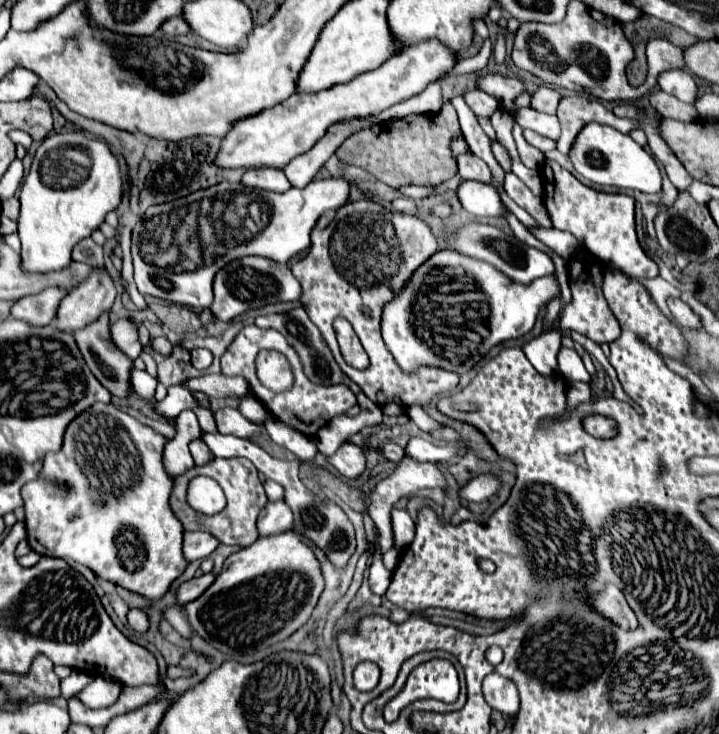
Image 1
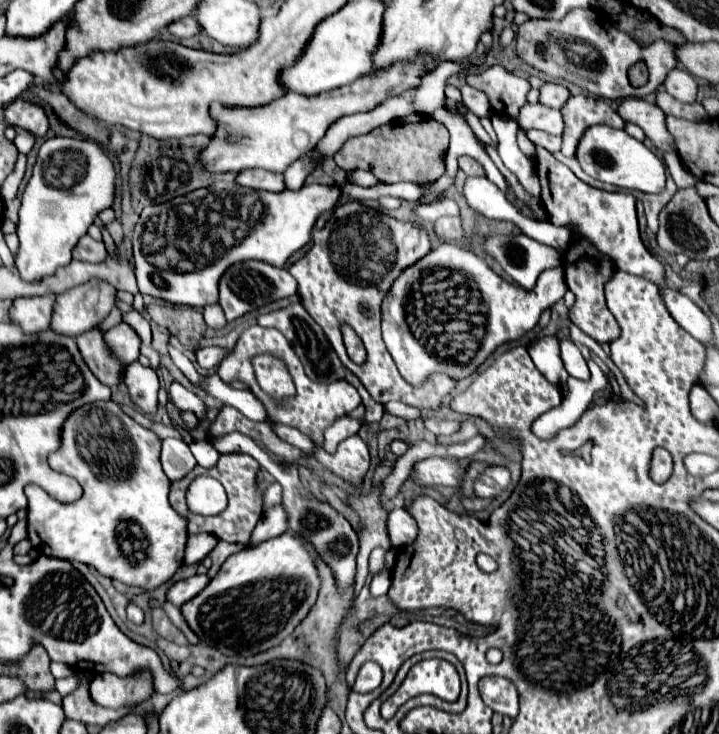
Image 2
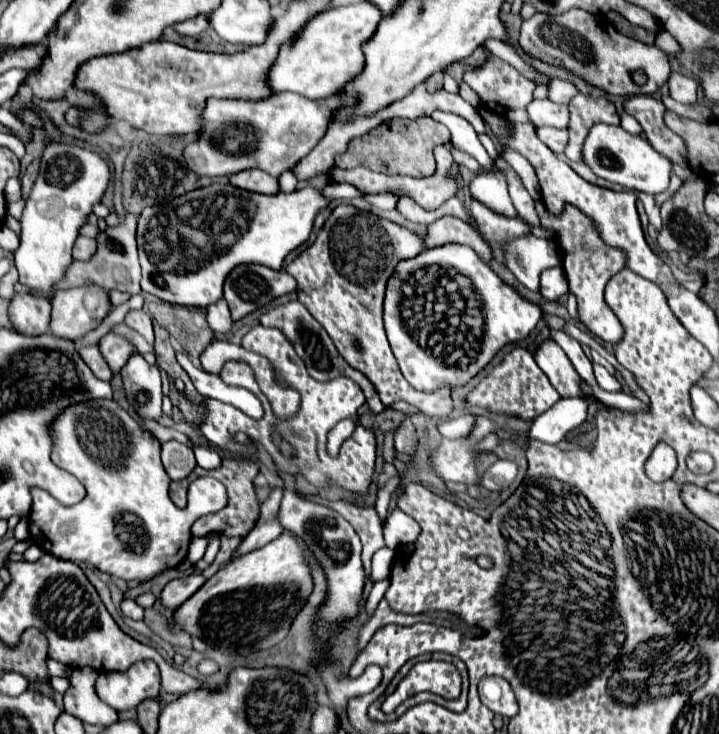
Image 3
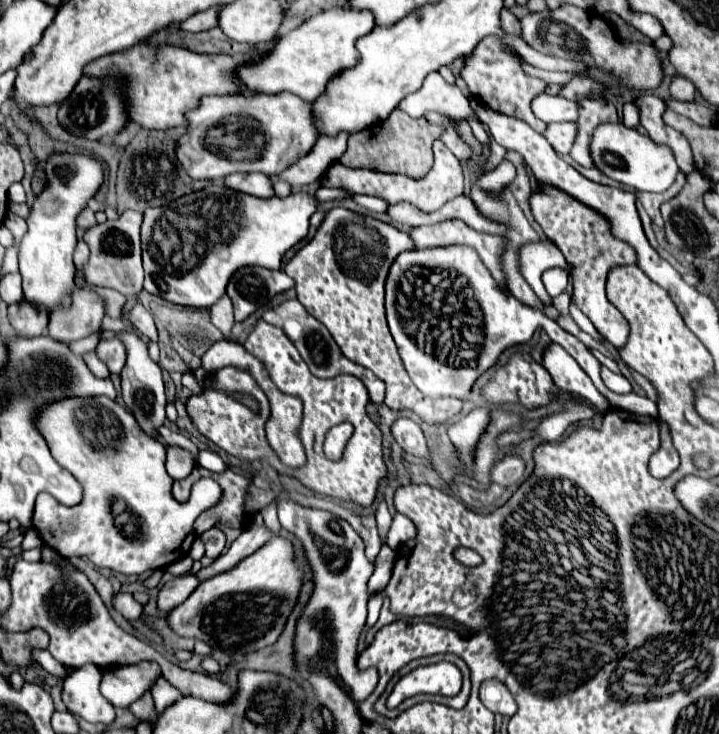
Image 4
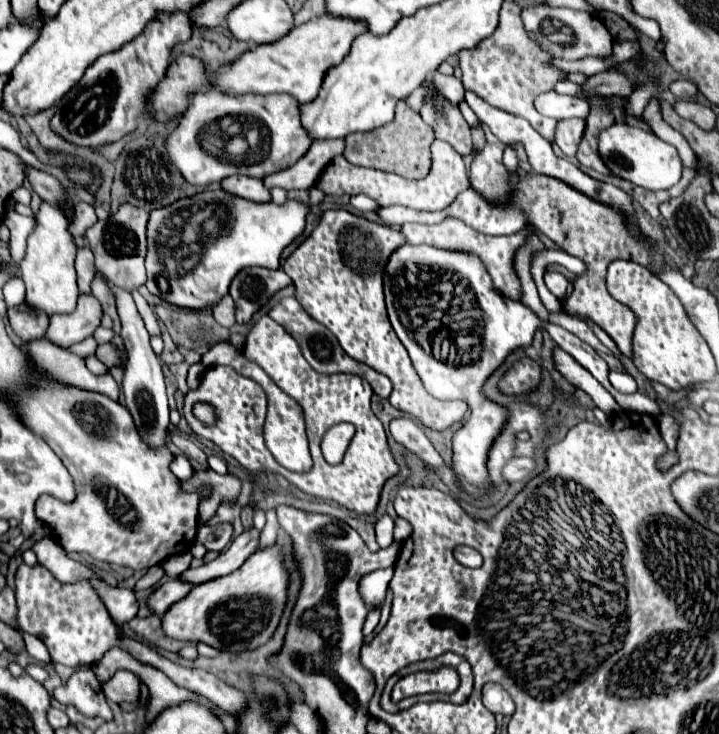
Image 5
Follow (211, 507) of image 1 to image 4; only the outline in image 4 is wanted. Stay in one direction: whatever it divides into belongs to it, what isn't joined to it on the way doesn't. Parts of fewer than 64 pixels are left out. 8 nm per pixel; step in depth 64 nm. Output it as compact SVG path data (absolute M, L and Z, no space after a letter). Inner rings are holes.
M94 396L94 398L64 398L64 400L56 400L56 402L52 402L52 404L46 404L42 410L40 410L40 414L36 414L36 420L34 420L34 424L36 424L36 428L40 430L40 434L44 436L44 440L48 442L48 446L50 446L50 452L52 452L52 456L56 458L56 462L62 466L62 468L66 468L80 484L82 484L82 490L84 490L84 496L82 496L82 502L80 504L76 504L76 506L64 506L64 504L60 504L56 498L52 498L52 496L38 496L36 498L36 508L34 508L34 528L40 532L40 536L44 538L44 542L48 544L48 546L52 546L56 552L60 552L64 558L72 558L72 556L86 556L90 562L94 562L96 566L100 566L100 568L110 568L110 570L114 570L114 572L122 572L122 574L142 574L142 572L148 572L148 570L156 570L156 568L164 568L164 566L168 566L168 564L172 564L172 562L176 562L176 560L180 560L182 556L186 556L188 554L188 550L190 550L190 546L192 546L192 542L194 542L194 538L196 538L196 532L192 532L192 524L194 524L194 520L198 518L198 514L202 512L202 510L206 510L206 508L210 508L210 506L214 506L218 500L220 500L220 486L212 480L212 478L202 478L202 480L198 480L194 486L192 486L192 492L190 492L190 498L186 500L186 502L178 502L174 496L172 496L172 484L174 484L174 480L172 480L172 476L166 472L166 446L162 444L162 442L156 442L156 440L152 440L150 436L146 436L142 430L140 430L140 426L136 424L136 420L134 420L134 416L126 410L126 408L122 408L122 406L118 406L114 400L110 400L110 398L106 398L106 396ZM118 422L120 422L120 426L118 426ZM120 428L124 430L124 434L118 438L118 442L116 442L116 436L118 436L118 432L120 432ZM90 442L90 444L88 444ZM114 442L116 442L116 446L114 446ZM92 444L96 446L96 448L92 448ZM104 446L114 446L114 448L104 448ZM114 500L122 500L124 504L126 504L126 508L130 510L130 514L132 516L136 516L136 520L132 520L132 524L116 524L116 518L114 518ZM184 544L186 544L186 548L184 548Z

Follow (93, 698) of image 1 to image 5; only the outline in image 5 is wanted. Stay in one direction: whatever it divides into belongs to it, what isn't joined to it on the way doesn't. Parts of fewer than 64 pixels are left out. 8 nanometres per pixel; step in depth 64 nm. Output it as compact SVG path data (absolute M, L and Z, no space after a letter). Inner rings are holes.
M118 670L106 684L104 684L104 694L112 702L138 702L140 698L141 680L136 674L128 670Z

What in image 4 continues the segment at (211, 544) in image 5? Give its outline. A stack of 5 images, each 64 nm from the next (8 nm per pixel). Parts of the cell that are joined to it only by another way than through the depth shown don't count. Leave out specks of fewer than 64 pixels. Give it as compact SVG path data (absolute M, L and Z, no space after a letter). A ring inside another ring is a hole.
M218 526L202 532L202 534L200 534L200 540L204 542L204 546L206 546L206 556L210 556L210 558L218 558L218 556L222 554L224 546L226 546L226 534L224 534L224 530L218 528Z

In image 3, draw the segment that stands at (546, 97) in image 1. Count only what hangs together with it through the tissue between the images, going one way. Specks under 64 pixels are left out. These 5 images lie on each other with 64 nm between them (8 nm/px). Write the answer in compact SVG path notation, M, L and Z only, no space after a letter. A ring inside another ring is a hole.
M570 80L550 82L550 92L548 92L550 100L554 100L558 104L568 104L574 94L578 94L578 88L574 86L574 82L570 82Z

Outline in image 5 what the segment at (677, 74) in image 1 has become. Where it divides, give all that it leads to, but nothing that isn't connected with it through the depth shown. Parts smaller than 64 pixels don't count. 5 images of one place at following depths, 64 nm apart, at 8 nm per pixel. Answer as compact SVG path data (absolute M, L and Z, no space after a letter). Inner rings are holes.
M676 80L676 82L670 84L670 92L672 92L676 98L686 98L686 96L698 94L698 88L696 88L696 84L692 84L690 80Z

